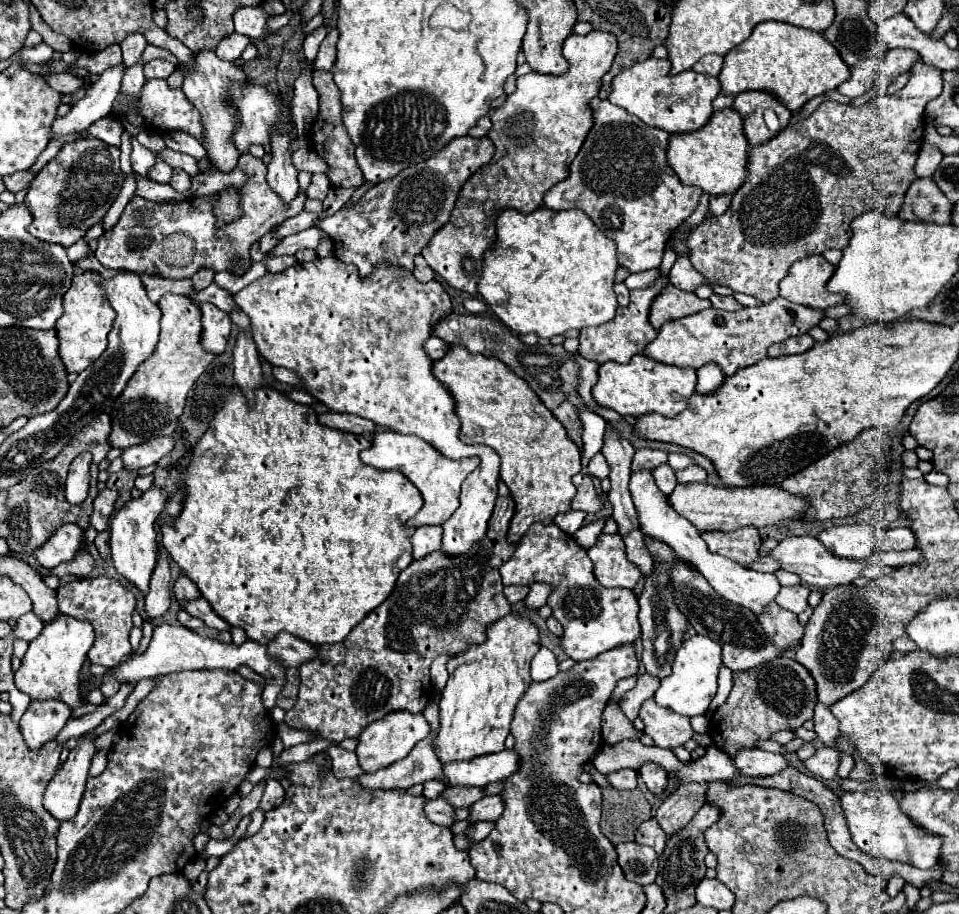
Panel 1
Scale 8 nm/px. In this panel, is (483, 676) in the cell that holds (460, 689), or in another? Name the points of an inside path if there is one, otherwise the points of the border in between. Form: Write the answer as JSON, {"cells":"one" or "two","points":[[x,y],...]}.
{"cells":"one","points":[[476,691]]}

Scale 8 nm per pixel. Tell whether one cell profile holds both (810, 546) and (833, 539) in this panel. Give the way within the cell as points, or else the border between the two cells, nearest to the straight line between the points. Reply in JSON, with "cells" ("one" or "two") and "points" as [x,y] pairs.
{"cells":"two","points":[[817,537],[823,543],[823,546],[826,547],[826,549],[832,555],[835,555],[835,558],[866,560]]}

